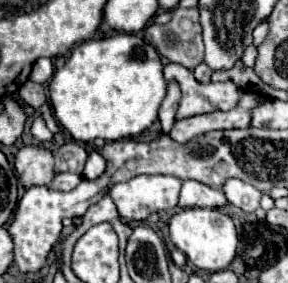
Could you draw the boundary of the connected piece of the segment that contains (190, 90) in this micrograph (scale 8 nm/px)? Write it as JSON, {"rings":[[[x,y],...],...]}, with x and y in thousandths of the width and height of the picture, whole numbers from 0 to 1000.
{"rings":[[[601,219],[573,226],[566,269],[580,290],[608,283],[635,332],[608,424],[635,424],[747,389],[809,389],[844,339],[837,311],[823,311],[809,290],[691,297],[670,276],[670,254],[635,240],[628,226],[601,226]]]}

